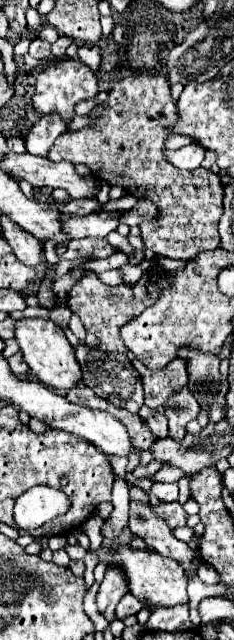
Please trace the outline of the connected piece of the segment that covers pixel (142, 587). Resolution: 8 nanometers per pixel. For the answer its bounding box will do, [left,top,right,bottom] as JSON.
[99,546,187,608]

